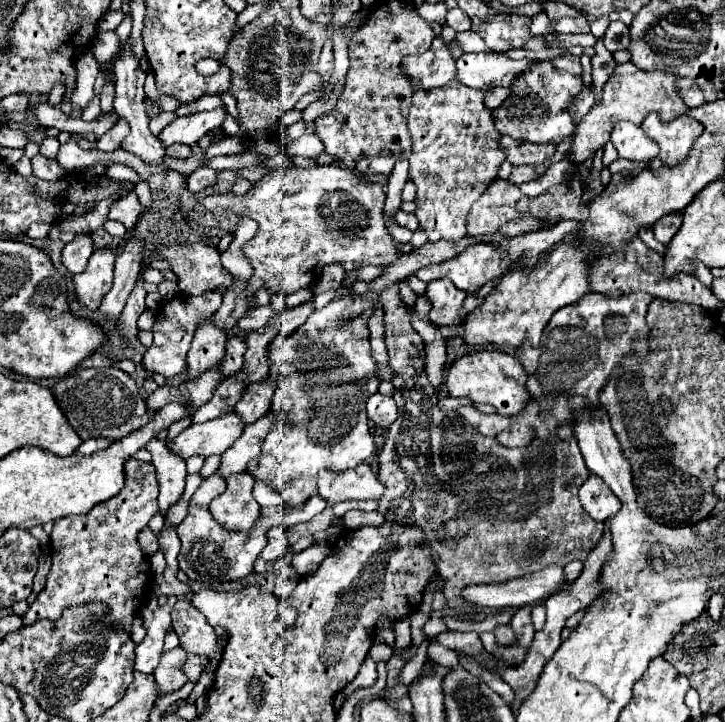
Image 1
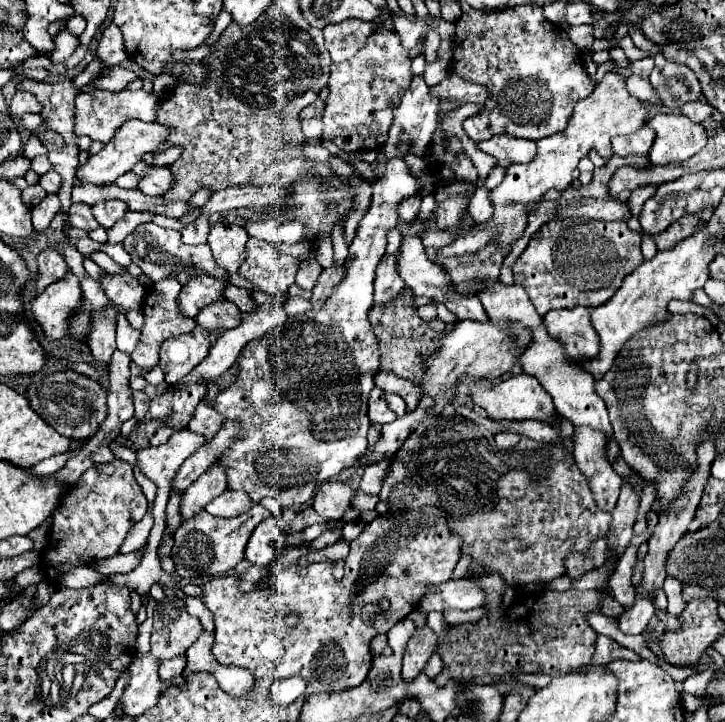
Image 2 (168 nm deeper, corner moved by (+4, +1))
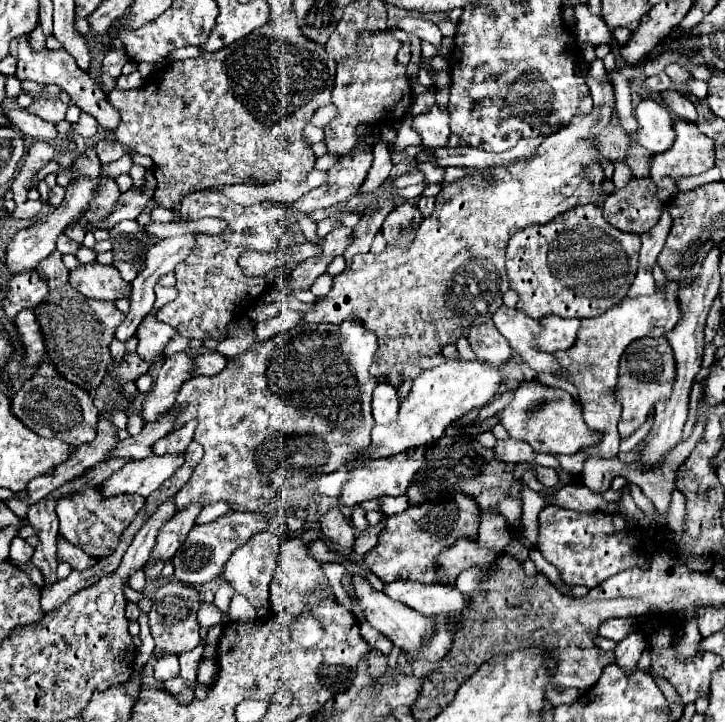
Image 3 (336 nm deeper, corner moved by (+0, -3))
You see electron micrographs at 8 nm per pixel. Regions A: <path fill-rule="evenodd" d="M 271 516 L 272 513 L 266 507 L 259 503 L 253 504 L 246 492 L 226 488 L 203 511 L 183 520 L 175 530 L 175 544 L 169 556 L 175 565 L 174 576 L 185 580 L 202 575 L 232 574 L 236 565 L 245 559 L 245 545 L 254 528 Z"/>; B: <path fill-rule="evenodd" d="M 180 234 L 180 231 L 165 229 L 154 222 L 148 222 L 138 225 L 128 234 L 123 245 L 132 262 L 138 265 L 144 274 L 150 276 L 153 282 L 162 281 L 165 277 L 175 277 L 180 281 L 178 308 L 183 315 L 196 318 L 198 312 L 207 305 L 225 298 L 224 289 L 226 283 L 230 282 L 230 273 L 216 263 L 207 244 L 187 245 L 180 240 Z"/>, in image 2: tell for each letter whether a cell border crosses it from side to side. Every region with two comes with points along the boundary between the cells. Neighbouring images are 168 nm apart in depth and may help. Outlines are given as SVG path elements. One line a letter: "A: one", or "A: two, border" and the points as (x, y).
A: two, border (253, 504), (245, 512), (232, 517), (214, 516), (204, 510)
B: two, border (226, 282), (220, 277), (200, 273), (197, 276), (190, 277), (181, 286)

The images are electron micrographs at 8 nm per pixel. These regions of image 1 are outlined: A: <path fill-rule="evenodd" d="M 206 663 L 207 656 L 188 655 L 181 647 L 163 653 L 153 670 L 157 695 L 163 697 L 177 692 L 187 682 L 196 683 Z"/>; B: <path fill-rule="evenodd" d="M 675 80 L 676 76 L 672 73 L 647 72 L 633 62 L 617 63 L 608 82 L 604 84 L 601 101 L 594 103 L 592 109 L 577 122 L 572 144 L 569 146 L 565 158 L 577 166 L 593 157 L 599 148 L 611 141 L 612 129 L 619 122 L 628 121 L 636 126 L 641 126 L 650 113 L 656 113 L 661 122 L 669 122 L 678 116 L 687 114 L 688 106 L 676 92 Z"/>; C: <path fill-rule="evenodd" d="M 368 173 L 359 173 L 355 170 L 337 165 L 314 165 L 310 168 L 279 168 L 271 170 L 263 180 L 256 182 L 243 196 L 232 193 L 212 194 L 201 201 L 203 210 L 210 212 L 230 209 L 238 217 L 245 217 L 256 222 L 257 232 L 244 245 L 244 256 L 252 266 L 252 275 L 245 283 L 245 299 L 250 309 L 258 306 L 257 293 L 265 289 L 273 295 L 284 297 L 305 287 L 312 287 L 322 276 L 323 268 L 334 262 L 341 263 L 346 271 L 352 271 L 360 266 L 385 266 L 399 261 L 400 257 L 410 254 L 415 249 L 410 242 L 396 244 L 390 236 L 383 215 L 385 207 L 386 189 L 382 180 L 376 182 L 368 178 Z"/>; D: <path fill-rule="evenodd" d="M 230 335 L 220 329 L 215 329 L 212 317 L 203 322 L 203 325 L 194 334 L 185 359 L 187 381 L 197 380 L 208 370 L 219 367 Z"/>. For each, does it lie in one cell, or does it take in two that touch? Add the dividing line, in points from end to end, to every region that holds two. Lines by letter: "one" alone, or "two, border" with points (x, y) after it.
A: two, border (188, 655), (181, 667), (188, 681)
B: one
C: one
D: one

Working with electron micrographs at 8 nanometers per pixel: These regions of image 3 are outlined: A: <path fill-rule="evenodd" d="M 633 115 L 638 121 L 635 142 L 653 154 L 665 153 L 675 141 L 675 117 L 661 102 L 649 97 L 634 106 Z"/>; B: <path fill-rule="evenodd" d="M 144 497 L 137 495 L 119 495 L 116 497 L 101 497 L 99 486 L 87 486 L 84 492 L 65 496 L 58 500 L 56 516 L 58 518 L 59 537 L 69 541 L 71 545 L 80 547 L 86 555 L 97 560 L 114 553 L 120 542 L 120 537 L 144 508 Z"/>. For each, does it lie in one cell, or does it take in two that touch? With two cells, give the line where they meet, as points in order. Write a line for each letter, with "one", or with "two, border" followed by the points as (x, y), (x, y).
A: one
B: one

